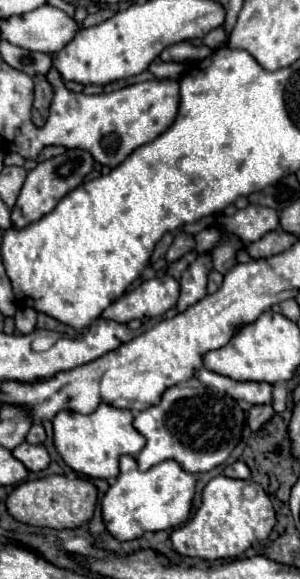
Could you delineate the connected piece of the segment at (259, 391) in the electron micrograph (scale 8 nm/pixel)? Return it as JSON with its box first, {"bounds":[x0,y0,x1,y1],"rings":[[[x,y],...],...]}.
{"bounds":[195,367,273,405],"rings":[[[205,367],[197,369],[195,377],[207,387],[215,387],[215,389],[231,395],[233,399],[243,399],[251,405],[263,405],[263,403],[273,401],[273,385],[269,385],[269,383],[253,383],[253,381],[241,383],[241,381],[233,381],[225,375],[213,373]]]}

